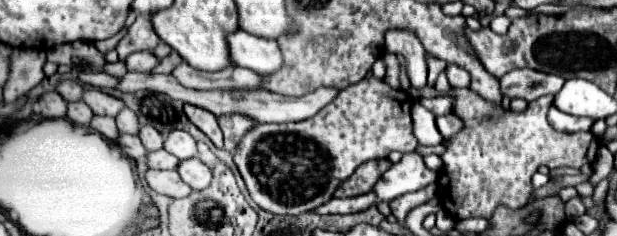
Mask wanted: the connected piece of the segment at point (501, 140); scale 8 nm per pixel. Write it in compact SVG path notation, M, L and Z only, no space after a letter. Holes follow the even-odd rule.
M422 87L408 89L408 95L416 101L422 97L450 95L454 99L452 113L464 123L464 127L456 135L444 141L446 151L440 155L444 167L438 175L438 199L442 199L446 209L456 219L492 215L498 205L510 209L524 207L534 197L532 175L542 165L546 165L548 169L556 169L562 165L582 167L584 163L588 163L588 151L590 155L596 155L600 147L590 131L560 133L550 127L546 113L554 101L552 97L530 101L526 111L516 113L474 95L474 91L466 87L450 89L448 93L434 91L434 87ZM486 115L500 115L500 121L486 121Z

